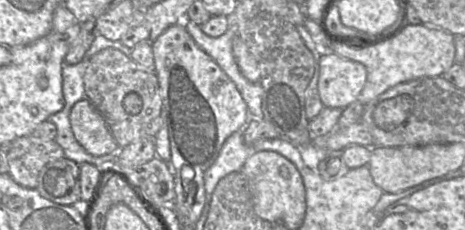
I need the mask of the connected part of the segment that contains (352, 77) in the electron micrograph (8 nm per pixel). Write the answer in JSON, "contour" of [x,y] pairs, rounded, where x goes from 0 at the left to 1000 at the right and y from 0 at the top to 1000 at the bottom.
{"contour":[[[697,222],[688,261],[684,391],[699,465],[742,470],[772,430],[789,352],[789,296],[774,270],[742,257],[716,222]]]}

